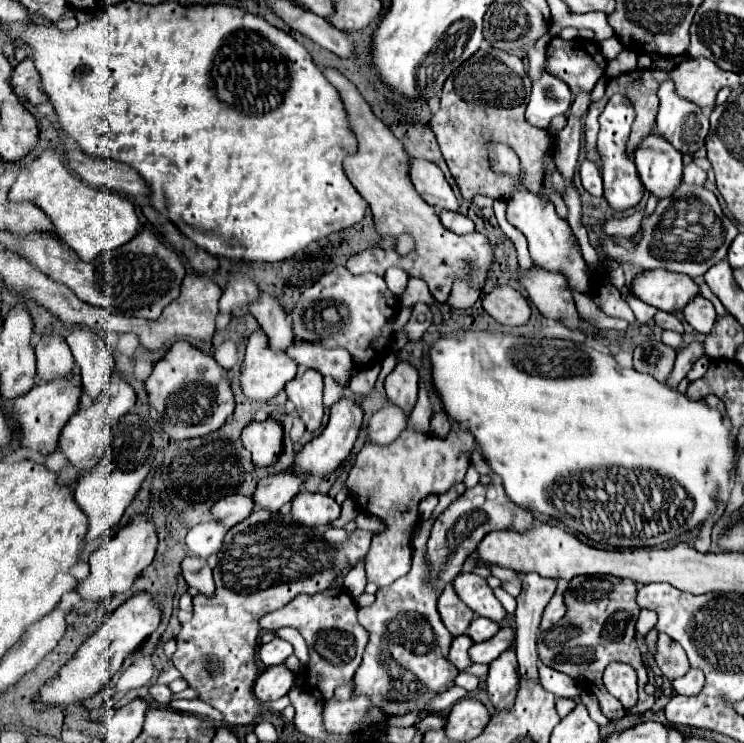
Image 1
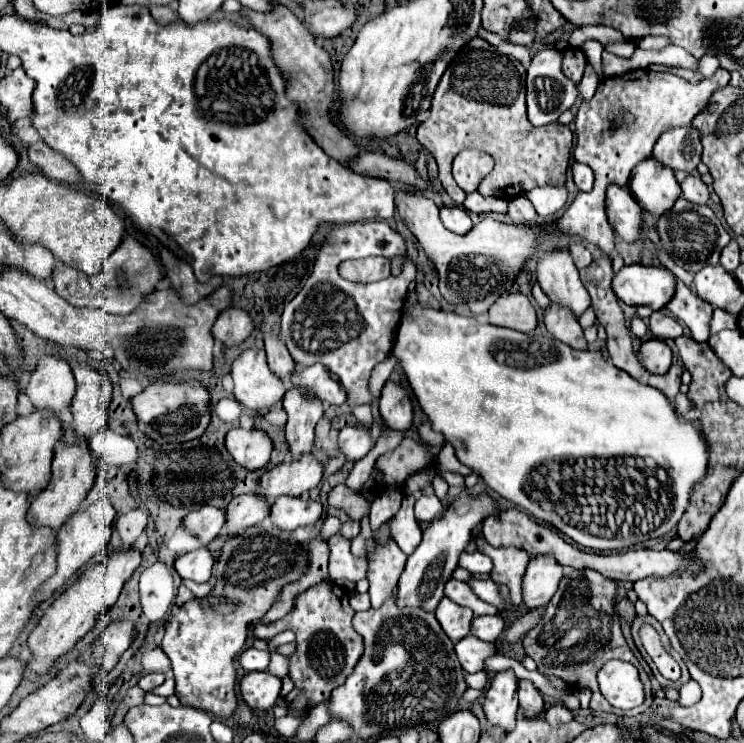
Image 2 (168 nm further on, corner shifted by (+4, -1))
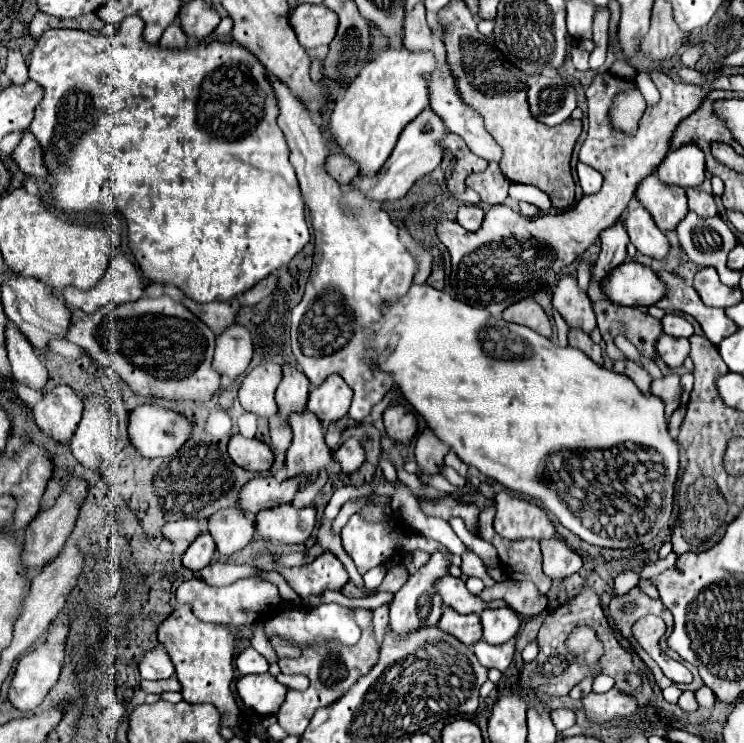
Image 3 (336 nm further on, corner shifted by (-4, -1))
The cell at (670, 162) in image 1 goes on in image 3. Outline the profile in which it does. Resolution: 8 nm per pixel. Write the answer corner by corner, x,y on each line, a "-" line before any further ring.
648,175
636,189
636,199
652,215
654,223
662,231
672,231
686,217
686,191
680,187
668,187
658,181
656,175

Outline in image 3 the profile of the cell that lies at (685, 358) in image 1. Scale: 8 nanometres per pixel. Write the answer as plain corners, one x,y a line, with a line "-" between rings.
666,375
662,379
656,379
652,383
652,389
650,389
652,395
660,397
666,405
666,417
670,417
678,405
680,405
680,395
682,395
682,389
680,389
680,377
678,375

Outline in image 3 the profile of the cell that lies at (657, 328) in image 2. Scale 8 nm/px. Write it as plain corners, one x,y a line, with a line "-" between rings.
668,313
668,315
664,315
662,325
664,325
664,333
668,333
672,337
692,337
692,333
694,333
692,323
688,323
682,315

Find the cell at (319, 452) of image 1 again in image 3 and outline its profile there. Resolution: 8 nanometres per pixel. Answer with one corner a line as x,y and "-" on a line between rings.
254,477
240,487
238,509
244,515
256,515
262,509
272,509
290,503
300,485
300,479
276,481
274,477

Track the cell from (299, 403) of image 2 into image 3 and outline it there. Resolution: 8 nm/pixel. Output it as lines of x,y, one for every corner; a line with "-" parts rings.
302,411
290,419
290,427
294,439
286,451
286,477
312,479
318,473
328,471
332,453
324,443
320,421
312,413

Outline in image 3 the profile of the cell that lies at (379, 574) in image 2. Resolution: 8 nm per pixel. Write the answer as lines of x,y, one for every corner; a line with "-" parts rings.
388,605
378,607
378,609
372,611
372,629
374,629
374,639
376,639
378,647
382,645
386,627
388,627

